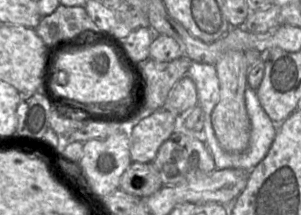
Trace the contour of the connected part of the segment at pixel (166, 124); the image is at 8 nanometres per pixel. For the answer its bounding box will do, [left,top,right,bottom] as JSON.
[130,109,175,163]

